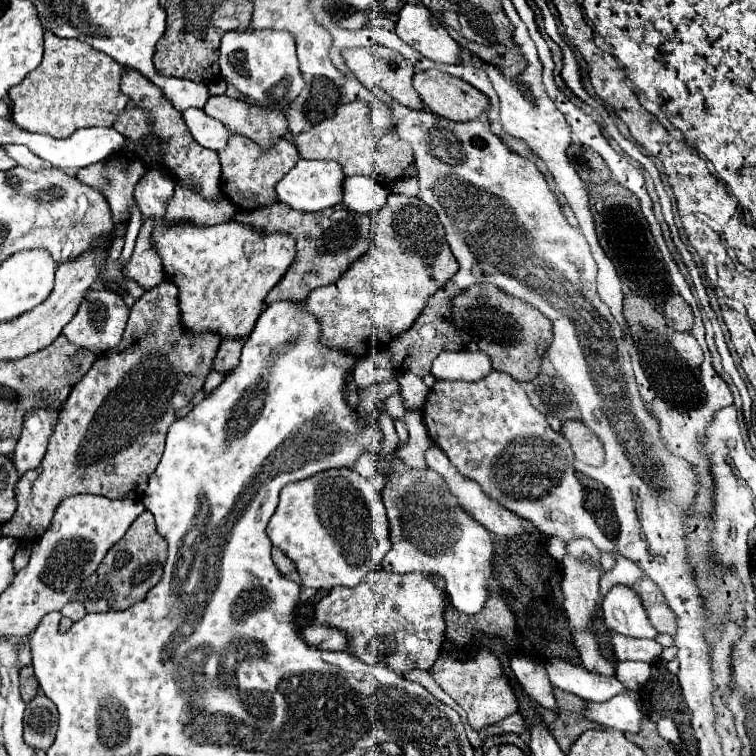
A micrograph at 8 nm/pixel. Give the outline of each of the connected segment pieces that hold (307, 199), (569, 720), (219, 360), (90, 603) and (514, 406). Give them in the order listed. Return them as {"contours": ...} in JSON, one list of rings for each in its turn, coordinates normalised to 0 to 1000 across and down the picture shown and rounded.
{"contours":[[[[397,210],[386,226],[381,231],[376,231],[365,247],[365,266],[368,269],[378,269],[388,276],[403,280],[423,279],[430,275],[440,274],[452,269],[455,261],[455,226],[452,218],[447,218],[444,213],[407,213],[407,210]]],[[[733,911],[733,922],[735,922],[735,930],[741,938],[741,951],[735,951],[735,956],[730,959],[730,970],[733,970],[741,991],[746,996],[751,996],[757,983],[765,978],[765,972],[770,967],[788,964],[794,959],[772,948],[772,935],[775,935],[772,925],[762,922],[757,917],[749,917],[743,911]]],[[[294,448],[283,475],[283,488],[294,493],[302,493],[304,488],[310,488],[317,478],[320,456],[323,456],[323,448]]],[[[190,676],[177,687],[167,708],[140,731],[127,758],[111,769],[111,776],[103,782],[101,792],[108,795],[114,806],[122,811],[169,806],[177,798],[190,795],[196,782],[214,766],[220,737],[222,737],[222,718],[209,705],[201,679]]],[[[651,491],[651,496],[630,507],[577,504],[561,536],[561,560],[574,589],[593,602],[606,626],[632,636],[640,652],[648,652],[648,657],[664,671],[706,689],[706,694],[722,708],[735,708],[746,716],[754,716],[757,710],[780,710],[794,729],[815,726],[772,671],[772,647],[762,634],[759,599],[749,578],[725,562],[722,552],[701,533],[688,507],[683,507],[672,493]]]]}

